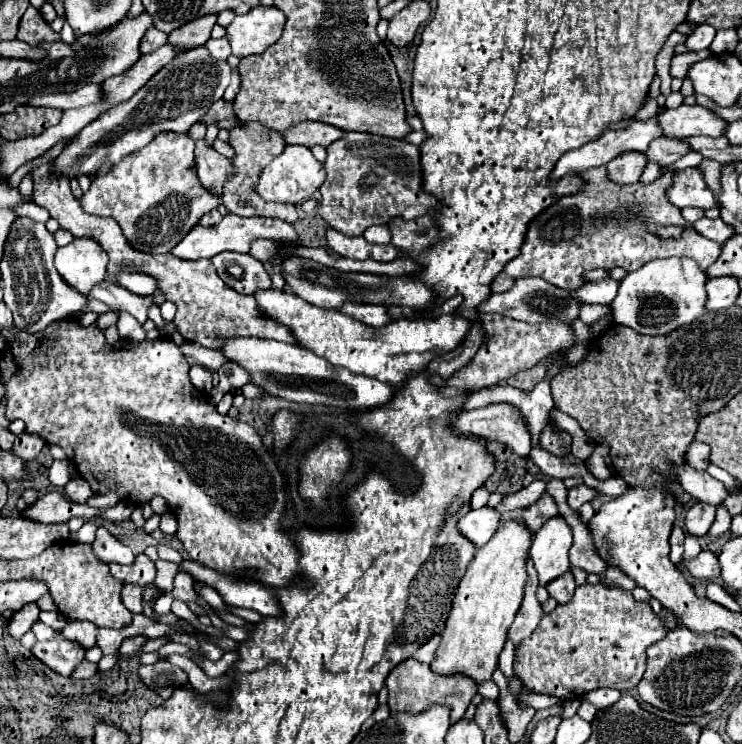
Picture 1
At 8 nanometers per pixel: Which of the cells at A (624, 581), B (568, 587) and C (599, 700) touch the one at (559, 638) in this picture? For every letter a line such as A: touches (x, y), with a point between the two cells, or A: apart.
A: touches (614, 587)
B: touches (570, 598)
C: touches (601, 687)

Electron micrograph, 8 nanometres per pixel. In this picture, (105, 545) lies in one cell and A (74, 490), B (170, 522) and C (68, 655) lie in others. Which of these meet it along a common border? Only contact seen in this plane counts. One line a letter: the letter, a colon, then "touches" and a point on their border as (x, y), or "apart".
A: apart
B: apart
C: apart

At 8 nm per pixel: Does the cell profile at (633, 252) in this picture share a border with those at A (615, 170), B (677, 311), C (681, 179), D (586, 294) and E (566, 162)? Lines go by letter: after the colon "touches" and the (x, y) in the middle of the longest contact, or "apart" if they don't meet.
A: touches (617, 181)
B: touches (669, 257)
C: touches (668, 190)
D: touches (578, 289)
E: touches (592, 168)

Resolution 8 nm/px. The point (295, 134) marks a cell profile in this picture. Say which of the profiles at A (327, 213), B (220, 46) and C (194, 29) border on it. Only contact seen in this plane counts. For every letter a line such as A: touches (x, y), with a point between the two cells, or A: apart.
A: touches (336, 140)
B: apart
C: apart

